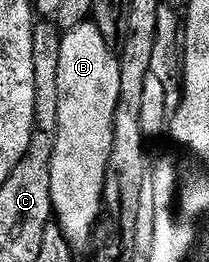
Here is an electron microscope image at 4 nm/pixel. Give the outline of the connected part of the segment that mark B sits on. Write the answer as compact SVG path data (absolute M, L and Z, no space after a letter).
M89 19L81 25L67 30L62 36L62 51L58 55L58 99L56 100L56 124L52 139L52 158L48 164L50 171L50 199L52 200L52 212L55 224L60 226L60 232L65 242L87 242L91 238L92 230L96 228L96 222L100 219L100 203L104 191L104 171L108 162L108 155L112 150L112 131L114 129L114 107L118 103L118 83L120 82L120 59L119 56L102 39L102 31L98 31L95 21Z

